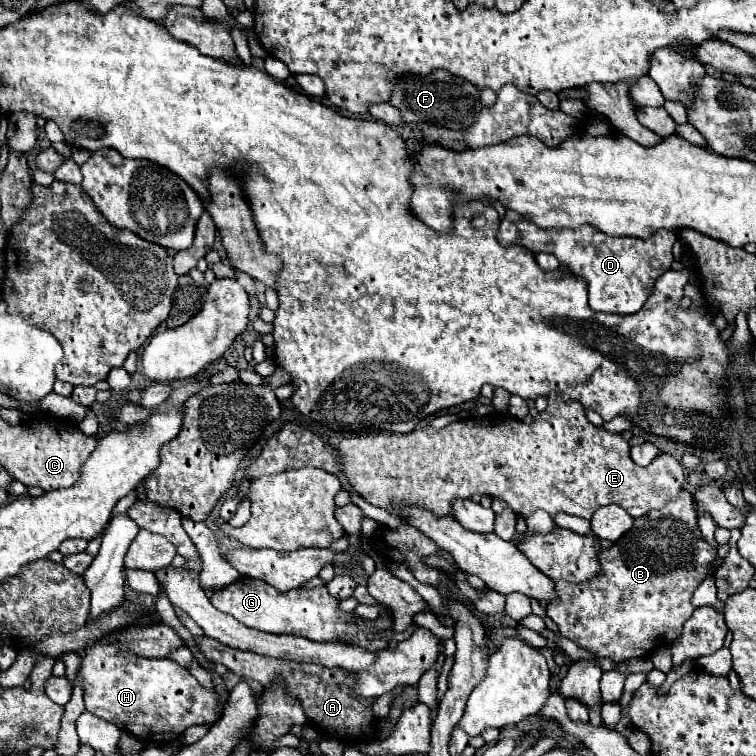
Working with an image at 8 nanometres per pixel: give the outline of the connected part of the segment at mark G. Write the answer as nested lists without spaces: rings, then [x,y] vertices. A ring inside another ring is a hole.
[[[239,577],[231,587],[223,587],[223,591],[215,591],[211,595],[211,603],[215,609],[233,615],[239,623],[267,631],[267,633],[289,633],[289,635],[301,635],[311,641],[337,641],[339,635],[353,637],[357,645],[369,649],[369,651],[381,651],[389,643],[385,637],[381,637],[381,631],[369,629],[369,627],[357,627],[355,619],[357,615],[353,611],[345,613],[339,611],[339,599],[331,597],[327,587],[315,587],[309,591],[303,589],[291,589],[291,591],[277,591],[269,583],[263,583],[259,579],[247,579]]]

